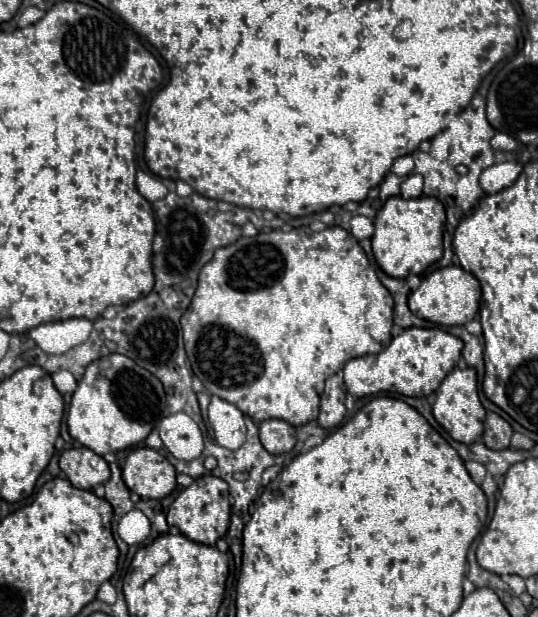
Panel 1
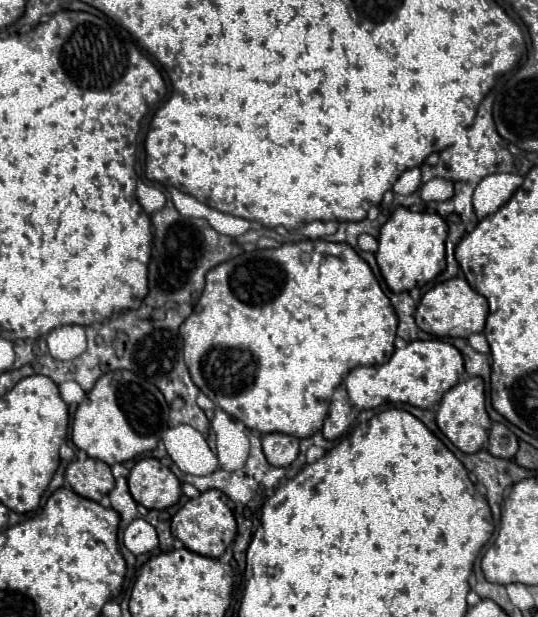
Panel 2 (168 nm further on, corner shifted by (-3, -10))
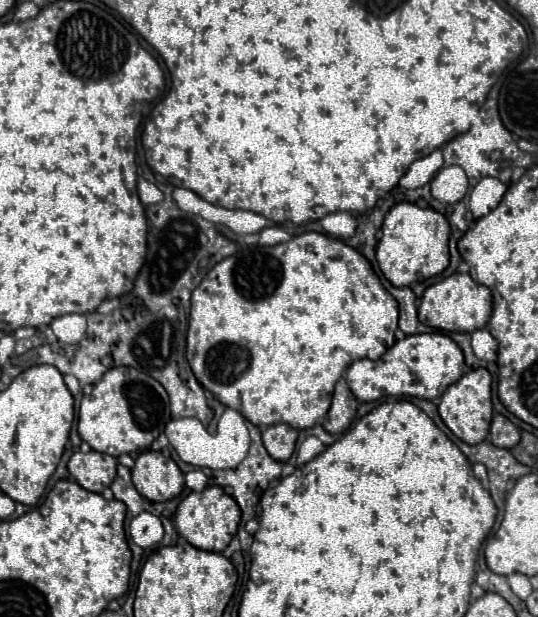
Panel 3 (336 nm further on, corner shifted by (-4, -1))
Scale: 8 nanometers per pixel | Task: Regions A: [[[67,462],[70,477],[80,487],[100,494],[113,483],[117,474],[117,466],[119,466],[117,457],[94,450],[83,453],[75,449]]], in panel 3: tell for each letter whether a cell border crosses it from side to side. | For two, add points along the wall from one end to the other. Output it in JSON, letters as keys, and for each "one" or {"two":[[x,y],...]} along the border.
{"A":"one"}

